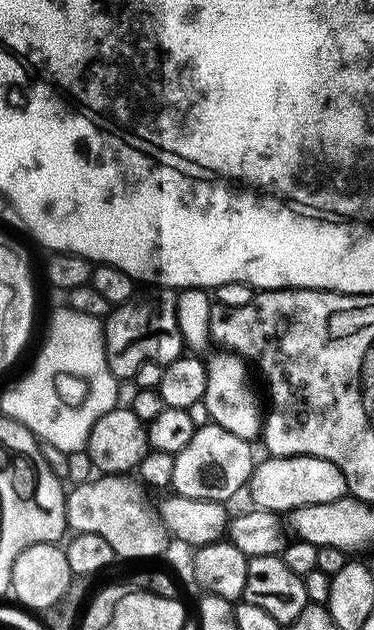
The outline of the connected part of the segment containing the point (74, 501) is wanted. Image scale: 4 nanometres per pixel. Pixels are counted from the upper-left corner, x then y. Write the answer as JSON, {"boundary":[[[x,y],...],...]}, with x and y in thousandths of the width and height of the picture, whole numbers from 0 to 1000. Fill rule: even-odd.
{"boundary":[[[267,752],[254,759],[259,762],[235,762],[179,783],[182,838],[195,846],[238,844],[283,854],[321,886],[385,889],[393,883],[433,881],[455,859],[455,846],[420,802],[396,795],[398,783],[342,752]]]}

